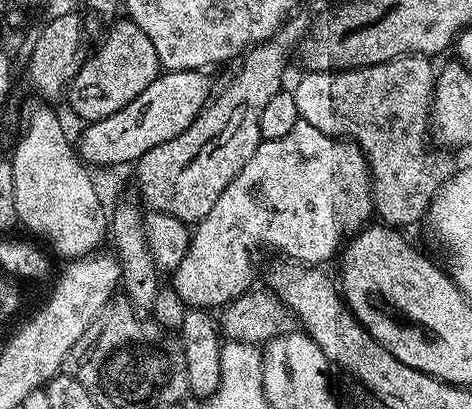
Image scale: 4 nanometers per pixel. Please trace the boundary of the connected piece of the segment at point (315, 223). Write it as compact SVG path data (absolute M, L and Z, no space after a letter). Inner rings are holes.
M300 119L289 135L281 135L281 139L272 141L260 141L257 151L253 151L253 158L255 161L249 159L251 165L245 163L247 173L243 173L243 177L237 174L233 183L221 191L221 199L213 203L213 211L209 211L209 215L205 215L205 219L194 226L189 247L173 270L173 290L184 305L192 310L218 310L230 305L252 288L251 257L247 251L249 238L243 233L243 221L255 221L255 217L263 217L263 213L251 213L251 209L255 209L255 205L251 205L251 181L267 181L267 177L271 177L271 181L267 181L267 201L275 201L279 209L295 209L295 213L287 213L287 233L283 233L283 241L287 241L287 245L295 241L291 255L303 263L315 265L323 263L319 261L329 260L334 253L336 256L341 245L339 236L346 229L356 230L368 220L367 216L372 216L371 178L367 161L359 146L346 139L325 135L325 131L317 131L317 127Z

